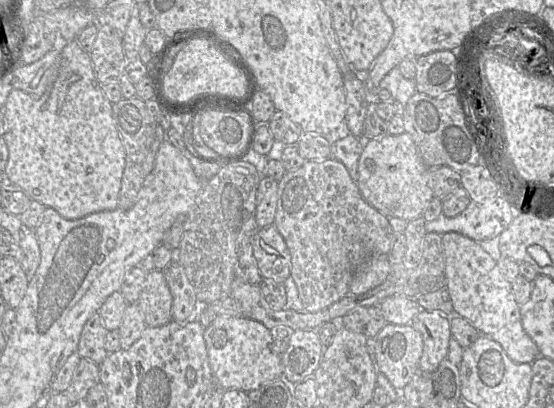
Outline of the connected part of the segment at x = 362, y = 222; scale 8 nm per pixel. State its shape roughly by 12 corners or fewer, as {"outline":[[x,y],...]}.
{"outline":[[335,158],[278,182],[274,226],[307,312],[389,255],[388,218]]}

